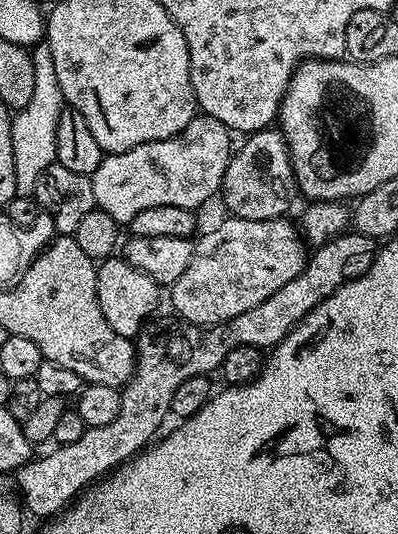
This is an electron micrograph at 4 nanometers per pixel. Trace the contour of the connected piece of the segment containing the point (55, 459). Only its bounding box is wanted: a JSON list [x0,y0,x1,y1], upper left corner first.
[16,230,378,518]

